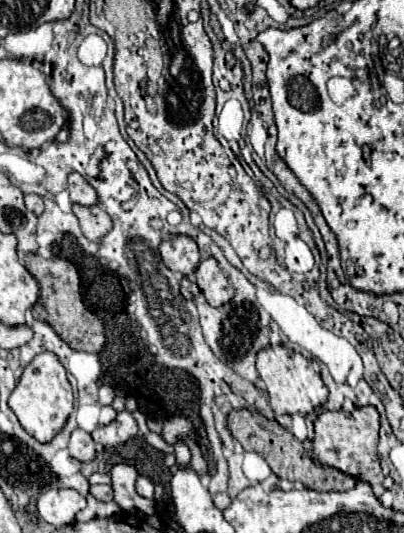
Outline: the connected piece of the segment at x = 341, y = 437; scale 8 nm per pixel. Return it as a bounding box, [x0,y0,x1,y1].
[312,406,385,498]

